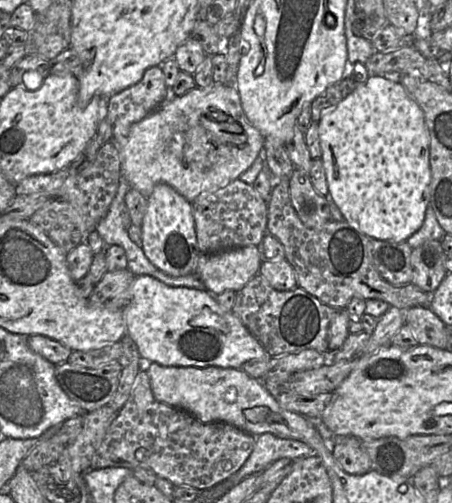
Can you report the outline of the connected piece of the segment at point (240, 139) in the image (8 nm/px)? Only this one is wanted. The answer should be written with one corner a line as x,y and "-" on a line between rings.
212,83
207,87
195,87
182,96
177,96
169,102
164,102
157,110
146,116
141,121
133,124
130,128
128,137
124,143
118,145
120,152
120,164
122,175
128,180
131,188
138,190
143,196
148,198
158,183
166,183
174,188
179,194
192,202
199,194
206,191
215,191
239,179
259,156
264,147
264,137
248,120
242,108
240,95
233,84

